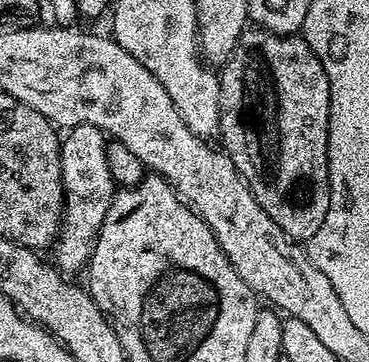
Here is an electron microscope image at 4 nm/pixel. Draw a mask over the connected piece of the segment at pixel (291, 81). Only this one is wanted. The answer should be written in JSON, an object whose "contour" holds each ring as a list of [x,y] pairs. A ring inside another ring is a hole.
{"contour":[[[244,29],[233,55],[224,61],[219,73],[219,132],[227,158],[237,167],[253,191],[257,203],[296,243],[310,241],[329,211],[331,180],[327,174],[327,140],[331,110],[331,77],[325,75],[321,59],[305,43],[302,35],[271,33],[267,29]]]}

